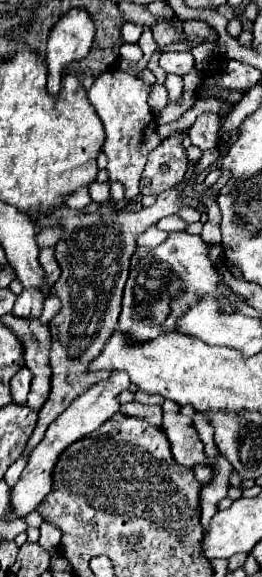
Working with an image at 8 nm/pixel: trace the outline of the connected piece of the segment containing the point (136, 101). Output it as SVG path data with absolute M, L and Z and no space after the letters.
M105 71L101 73L93 87L89 89L89 101L95 107L99 119L103 121L107 141L103 151L109 159L107 173L109 183L121 183L125 189L125 199L131 201L139 195L139 179L143 167L147 163L147 155L161 143L157 135L157 123L151 107L147 105L147 97L151 91L151 83L145 83L123 71Z

